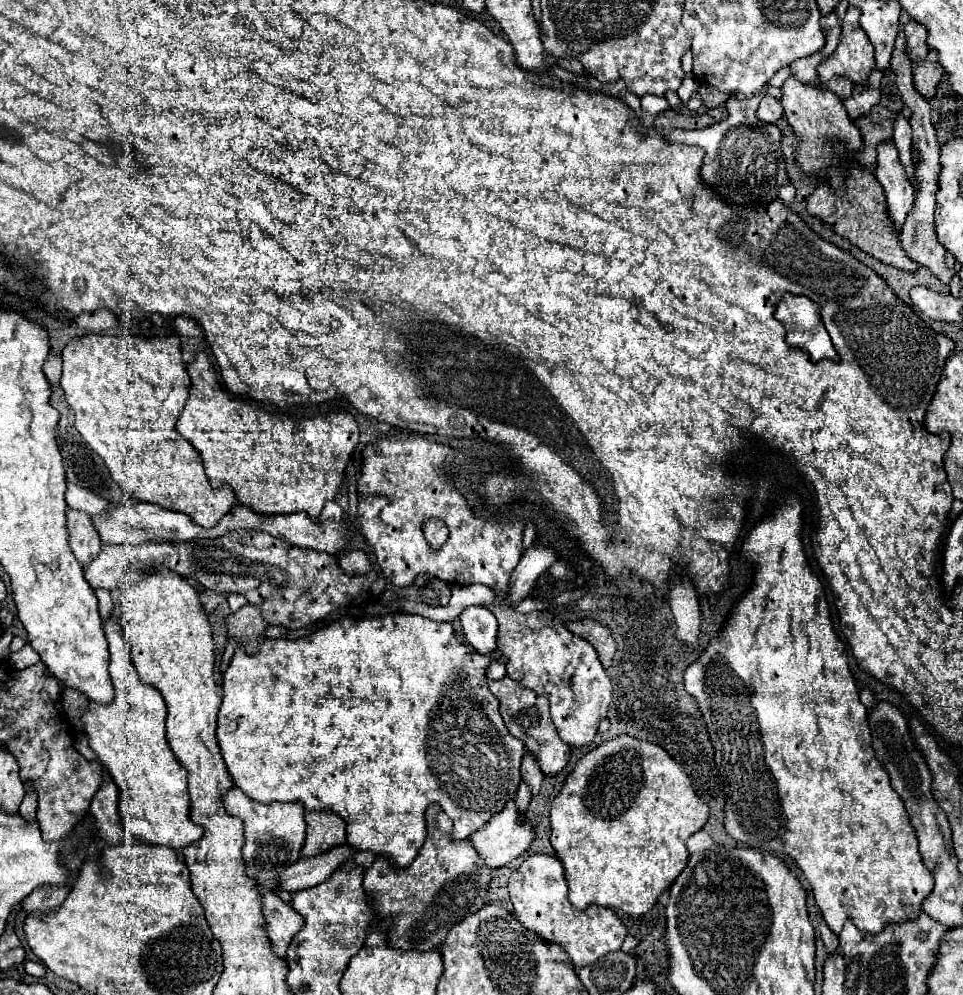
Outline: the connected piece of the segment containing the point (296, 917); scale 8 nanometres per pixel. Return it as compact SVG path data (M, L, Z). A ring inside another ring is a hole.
M272 890L262 896L262 914L272 950L276 956L284 958L290 940L302 928L302 918L300 914L296 914L296 910L292 910L290 904L282 902L278 894L274 894Z

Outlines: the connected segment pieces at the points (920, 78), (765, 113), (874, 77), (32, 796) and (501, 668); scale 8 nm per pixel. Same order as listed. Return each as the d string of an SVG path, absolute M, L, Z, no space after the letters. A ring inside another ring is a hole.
M928 50L928 56L922 58L920 62L914 62L912 70L914 70L914 86L916 86L916 90L926 100L930 100L934 96L936 84L944 76L944 68L936 60L936 52L934 50Z
M766 94L766 96L762 98L758 110L756 110L756 116L758 116L758 120L762 120L762 122L776 124L776 122L784 116L784 110L782 110L782 104L780 104L776 98L772 98L770 94Z
M874 68L872 74L870 74L868 86L856 86L852 96L848 100L844 100L844 108L848 110L852 120L856 120L860 116L866 116L870 112L870 108L880 102L882 97L880 80L882 80L882 76L884 76L884 70Z
M26 786L26 796L20 806L20 814L22 814L22 818L30 818L30 820L36 818L36 792L30 786Z
M492 660L486 670L486 676L488 676L488 680L500 680L500 678L506 678L508 672L506 672L504 664L500 664L498 660Z

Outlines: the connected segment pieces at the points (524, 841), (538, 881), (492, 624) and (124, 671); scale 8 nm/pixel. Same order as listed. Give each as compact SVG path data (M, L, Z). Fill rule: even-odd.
M510 802L500 814L492 816L488 824L484 824L480 830L468 836L468 842L476 848L480 860L478 866L486 866L490 870L498 870L502 866L508 866L512 860L516 860L520 854L524 854L534 840L534 828L528 824L526 818L520 818L514 802Z
M532 854L518 870L512 872L508 880L508 894L514 906L516 920L534 930L548 942L560 944L572 958L576 968L584 968L596 962L600 956L620 950L626 938L626 926L620 922L614 910L602 906L590 906L586 910L576 910L568 902L568 884L564 878L564 866L556 856Z
M470 606L460 614L460 624L468 644L482 656L492 654L498 644L498 620L482 606Z
M118 606L114 610L112 618L104 624L104 630L106 630L108 646L110 646L110 676L114 682L116 698L108 706L90 702L88 710L84 712L82 722L86 726L90 748L98 754L100 764L112 774L112 778L116 780L116 784L120 788L120 816L122 816L122 824L128 830L128 834L136 836L138 840L142 840L146 844L166 844L174 850L182 850L182 848L198 842L204 834L204 828L200 828L198 824L194 824L190 820L190 796L186 790L188 772L184 770L184 766L180 766L180 762L176 760L176 756L170 750L170 744L166 740L164 698L158 690L144 686L140 682L140 678L132 666L130 654L128 654L128 644L124 642L124 630L120 626L120 608Z

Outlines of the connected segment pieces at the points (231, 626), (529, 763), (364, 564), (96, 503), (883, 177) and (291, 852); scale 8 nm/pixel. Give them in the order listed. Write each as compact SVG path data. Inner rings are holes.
M246 604L238 612L230 614L226 618L226 626L228 638L234 638L242 648L246 648L248 654L256 654L256 646L264 640L262 632L266 630L256 606Z
M532 754L524 756L524 762L522 762L522 780L530 786L532 796L540 792L544 774L540 774L540 766L536 766L536 760L532 758Z
M350 550L342 556L338 556L338 566L342 568L342 572L346 576L358 576L358 574L366 574L372 570L370 560L362 550Z
M66 482L68 490L66 490L66 504L68 508L74 508L74 510L84 510L88 514L100 514L100 510L108 510L108 502L104 498L100 498L98 494L86 490L86 488L80 488L72 482Z
M892 140L878 144L876 178L882 184L888 200L888 214L894 226L900 230L914 204L914 190L898 158L898 148Z
M238 788L228 790L224 794L222 804L230 816L238 816L244 822L244 864L246 876L254 878L256 882L266 882L278 878L282 870L292 866L300 858L300 850L304 844L304 808L298 802L272 802L272 804L258 804Z

